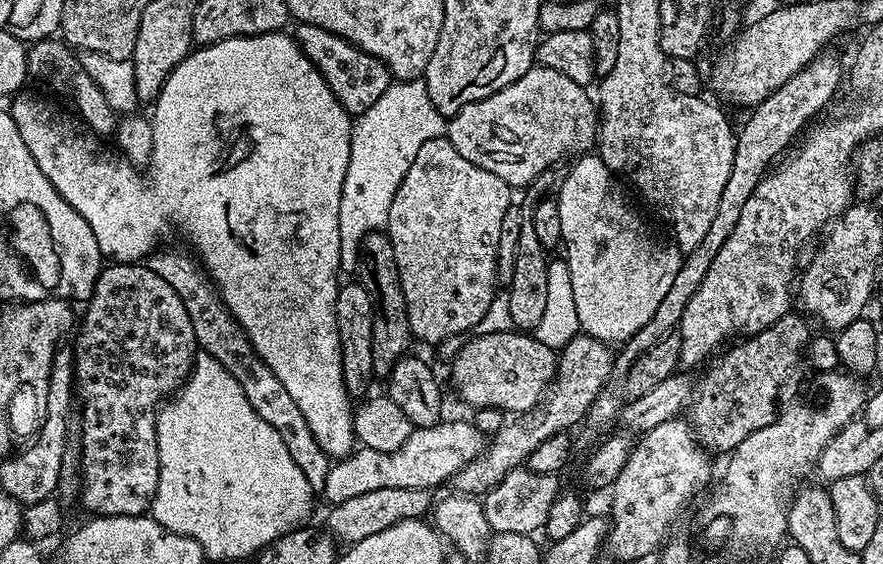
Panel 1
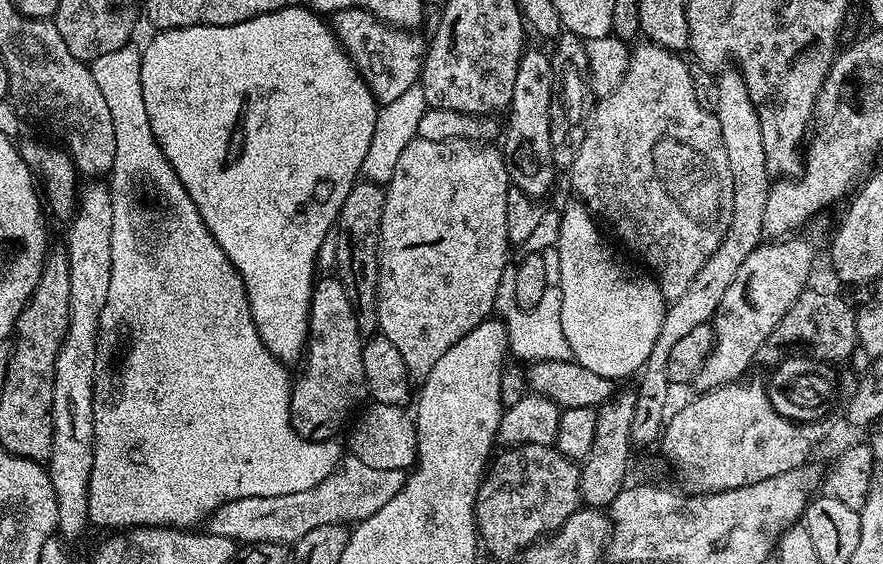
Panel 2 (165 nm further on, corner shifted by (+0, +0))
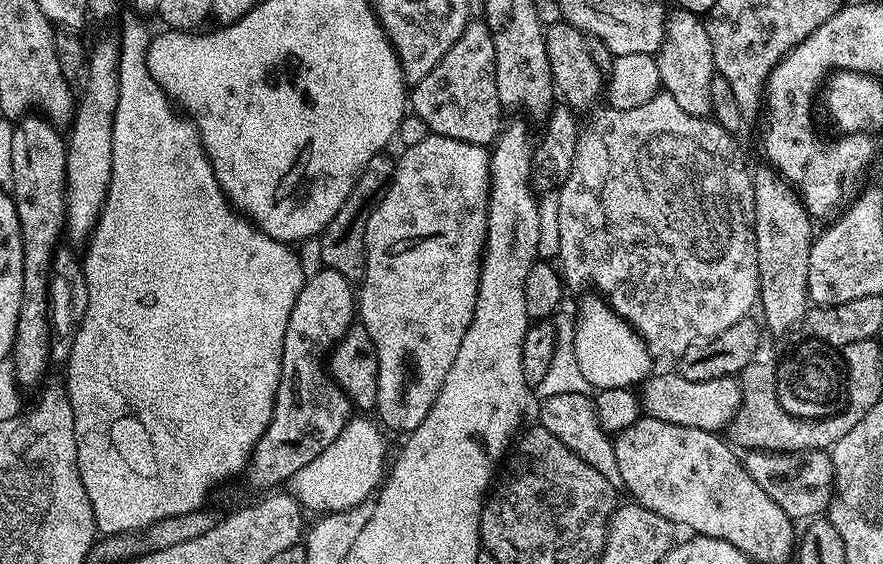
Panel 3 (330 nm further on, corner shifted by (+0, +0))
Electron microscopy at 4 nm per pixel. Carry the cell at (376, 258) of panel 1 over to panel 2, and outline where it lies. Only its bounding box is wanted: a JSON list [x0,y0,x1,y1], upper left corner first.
[334,182,384,338]

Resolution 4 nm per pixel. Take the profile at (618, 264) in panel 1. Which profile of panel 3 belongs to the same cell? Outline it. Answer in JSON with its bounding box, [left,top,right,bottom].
[574,295,654,390]

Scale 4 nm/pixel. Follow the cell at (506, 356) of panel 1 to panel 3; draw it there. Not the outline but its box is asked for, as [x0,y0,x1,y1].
[638,370,740,433]

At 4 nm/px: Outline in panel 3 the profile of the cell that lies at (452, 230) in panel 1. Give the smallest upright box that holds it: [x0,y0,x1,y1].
[358,134,490,434]

